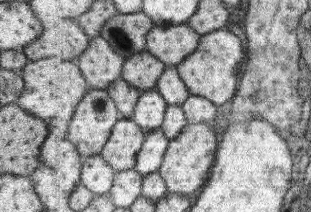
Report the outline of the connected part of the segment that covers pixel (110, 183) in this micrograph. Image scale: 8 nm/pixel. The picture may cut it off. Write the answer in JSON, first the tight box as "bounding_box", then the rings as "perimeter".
{"bounding_box":[83,153,118,194],"perimeter":[[[103,153],[87,156],[83,167],[83,183],[97,194],[110,193],[114,189],[118,172]]]}

